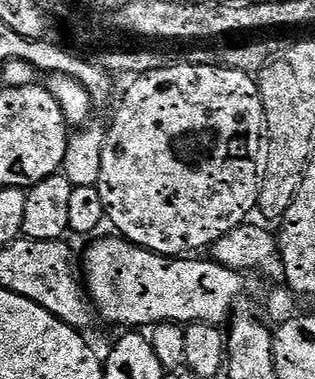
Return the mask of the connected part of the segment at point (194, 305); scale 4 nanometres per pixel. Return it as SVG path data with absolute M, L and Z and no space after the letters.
M119 235L111 236L94 242L84 257L82 253L82 284L99 320L101 317L112 325L128 325L124 327L164 327L169 323L180 327L197 323L220 327L233 316L236 300L244 293L244 281L240 278L243 276L237 270L228 269L211 259L192 261L196 259L164 257Z

